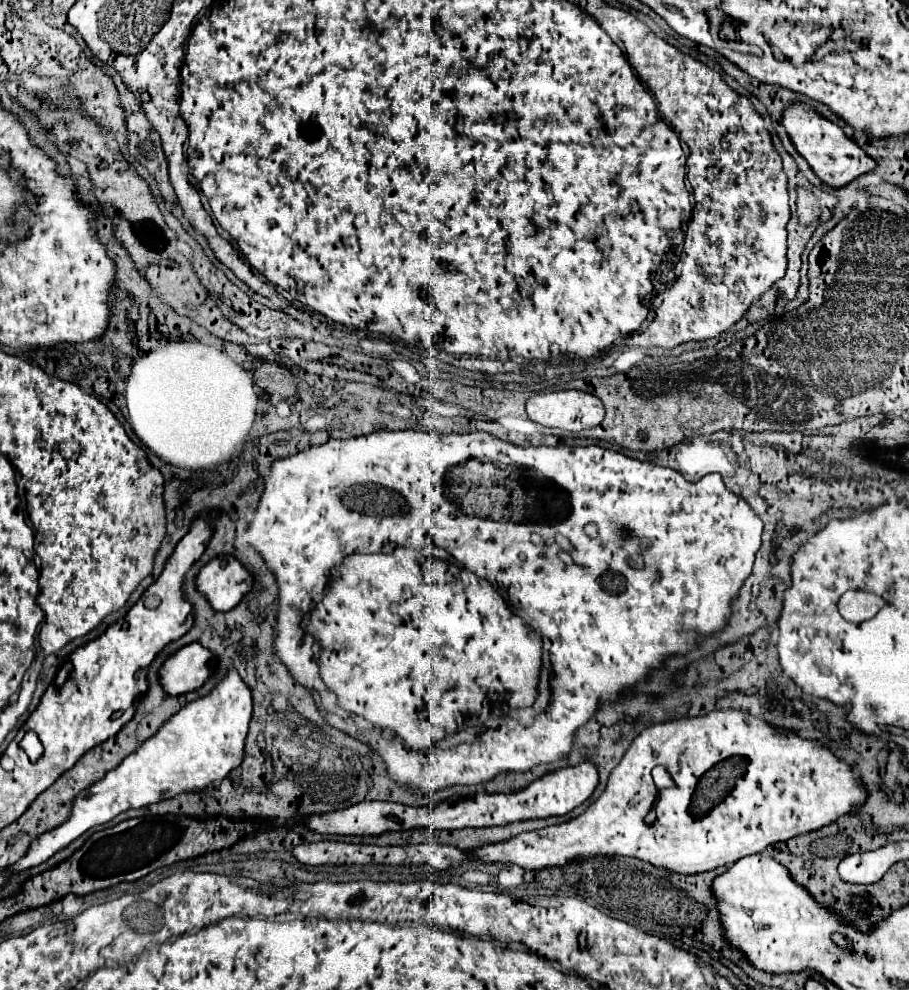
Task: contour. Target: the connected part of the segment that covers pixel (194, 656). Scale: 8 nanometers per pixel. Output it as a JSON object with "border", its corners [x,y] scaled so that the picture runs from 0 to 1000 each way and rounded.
{"border":[[[221,649],[204,652],[193,662],[188,662],[184,666],[184,670],[179,672],[179,676],[177,676],[177,690],[179,690],[182,698],[186,702],[201,702],[201,700],[208,700],[212,696],[219,696],[234,682],[234,678],[237,678],[237,674],[232,672],[234,668],[237,668],[234,658],[228,656],[228,654],[223,654]]]}

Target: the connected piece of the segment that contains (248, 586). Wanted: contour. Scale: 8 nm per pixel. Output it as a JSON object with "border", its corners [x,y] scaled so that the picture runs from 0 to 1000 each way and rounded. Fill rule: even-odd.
{"border":[[[241,561],[219,577],[217,591],[237,617],[254,617],[278,597],[278,579],[256,561]]]}

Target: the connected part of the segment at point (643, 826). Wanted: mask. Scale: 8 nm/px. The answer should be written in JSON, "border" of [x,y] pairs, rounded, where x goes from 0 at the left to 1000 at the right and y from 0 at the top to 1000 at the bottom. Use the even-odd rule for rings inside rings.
{"border":[[[798,716],[798,718],[782,718],[778,722],[771,722],[771,724],[751,724],[751,726],[743,726],[743,728],[732,728],[732,730],[723,730],[718,734],[712,734],[707,740],[703,740],[699,744],[699,748],[694,751],[692,759],[688,761],[685,769],[672,779],[670,783],[670,791],[666,795],[666,799],[661,801],[661,805],[648,813],[648,817],[619,831],[619,833],[611,833],[611,835],[600,835],[600,837],[593,837],[593,839],[584,839],[584,841],[575,841],[575,843],[569,843],[556,852],[547,852],[547,854],[536,854],[536,856],[529,856],[523,860],[525,866],[529,866],[531,870],[553,870],[553,872],[567,872],[575,878],[595,878],[595,876],[604,876],[604,874],[619,874],[624,870],[628,870],[630,866],[644,866],[648,862],[652,864],[690,864],[690,866],[701,866],[701,868],[707,868],[707,870],[714,870],[723,876],[734,876],[734,878],[740,878],[740,880],[747,880],[747,882],[756,882],[756,884],[762,884],[762,882],[771,882],[771,880],[780,880],[780,878],[787,878],[791,874],[802,874],[802,872],[809,872],[811,868],[820,866],[820,864],[831,864],[831,862],[837,862],[842,860],[842,856],[855,852],[855,849],[864,849],[868,845],[875,845],[875,843],[881,843],[881,841],[890,841],[890,839],[897,839],[897,837],[903,837],[912,831],[916,831],[919,827],[932,823],[932,821],[938,821],[941,817],[949,815],[952,809],[956,805],[956,799],[952,795],[952,791],[947,789],[947,785],[938,779],[938,773],[923,767],[914,757],[908,755],[908,751],[903,751],[901,746],[886,746],[879,738],[875,736],[866,736],[866,734],[857,734],[857,732],[848,732],[822,718],[815,718],[815,716]],[[721,773],[732,773],[734,779],[738,781],[740,789],[745,791],[743,797],[729,797],[725,799],[716,787],[716,777]],[[714,819],[721,819],[723,827],[718,831],[710,831],[710,825],[714,823]]]}

